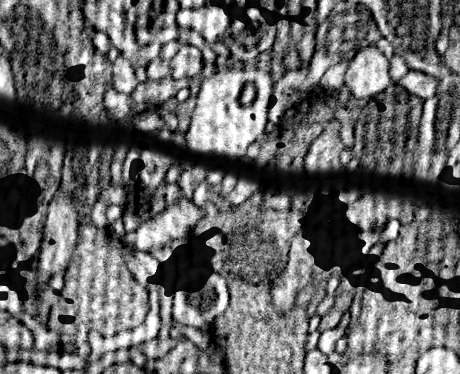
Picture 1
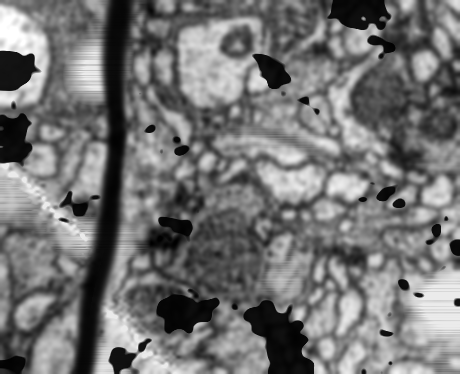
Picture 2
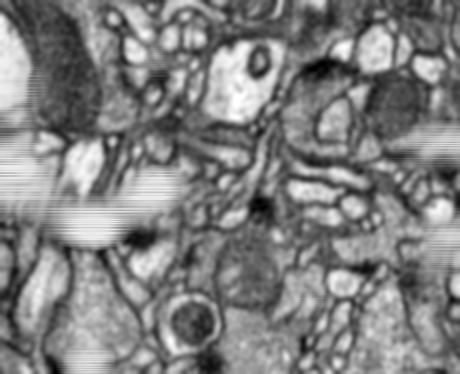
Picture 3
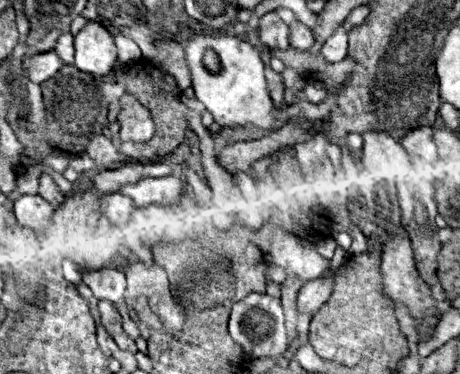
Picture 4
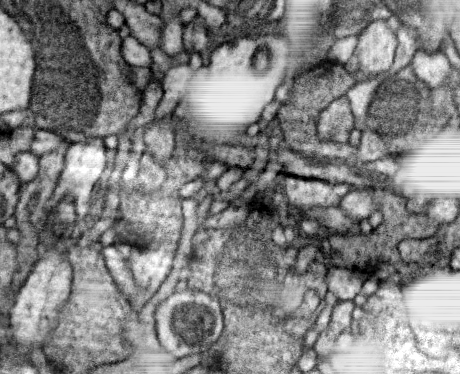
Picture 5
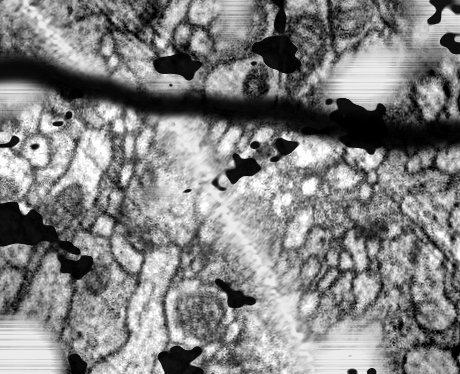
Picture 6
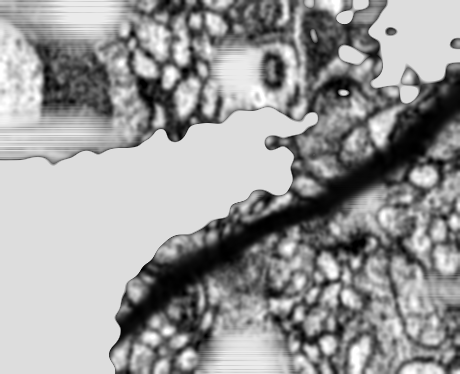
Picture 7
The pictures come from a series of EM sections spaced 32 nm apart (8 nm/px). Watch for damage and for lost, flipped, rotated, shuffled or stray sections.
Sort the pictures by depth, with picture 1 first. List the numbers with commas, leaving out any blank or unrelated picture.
1, 4, 3, 5, 7, 6, 2

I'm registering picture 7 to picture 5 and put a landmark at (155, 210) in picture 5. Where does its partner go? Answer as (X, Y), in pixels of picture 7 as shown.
(179, 243)

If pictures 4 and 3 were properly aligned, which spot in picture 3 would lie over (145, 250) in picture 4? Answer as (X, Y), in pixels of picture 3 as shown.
(304, 251)

